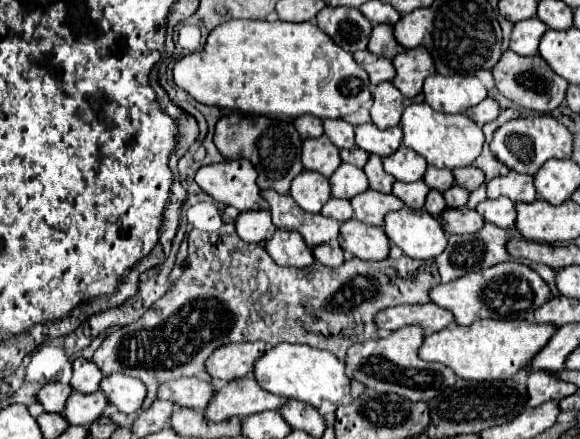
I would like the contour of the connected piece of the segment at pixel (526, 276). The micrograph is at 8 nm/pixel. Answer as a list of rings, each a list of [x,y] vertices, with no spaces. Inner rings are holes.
[[[502,262],[492,268],[466,274],[448,284],[440,284],[430,290],[432,302],[452,310],[456,324],[468,326],[480,318],[496,320],[532,320],[534,310],[552,298],[548,284],[532,268],[518,262]]]

